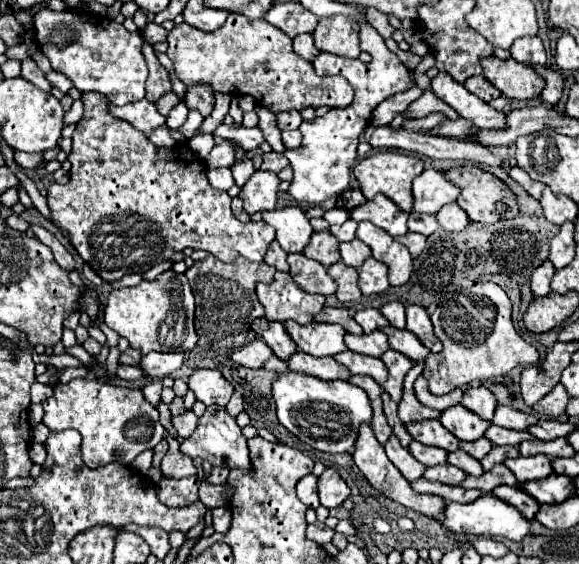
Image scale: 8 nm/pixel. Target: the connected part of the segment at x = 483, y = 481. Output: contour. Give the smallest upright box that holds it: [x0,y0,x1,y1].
[461,464,517,492]

